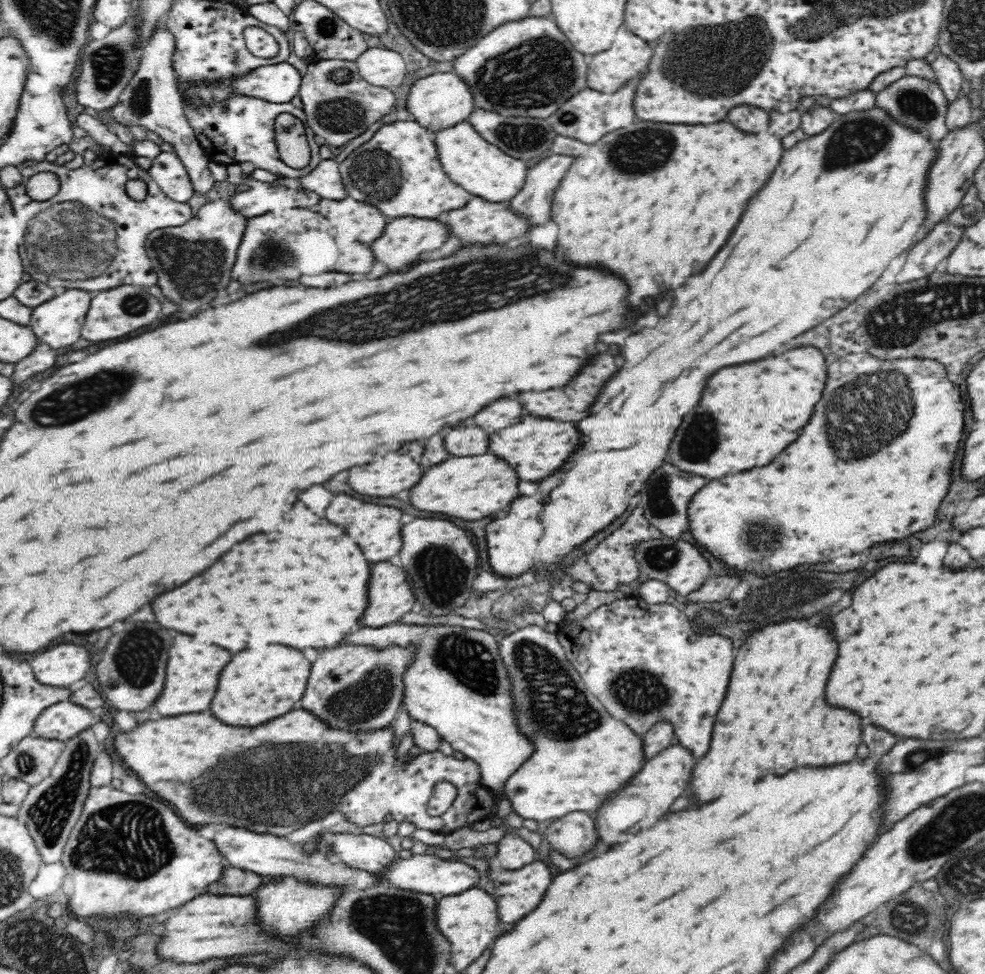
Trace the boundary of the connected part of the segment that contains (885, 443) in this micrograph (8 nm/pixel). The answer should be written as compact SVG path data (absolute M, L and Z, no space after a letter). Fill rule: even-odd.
M850 353L828 366L828 380L822 394L822 400L816 404L814 414L810 416L808 424L800 430L794 444L790 444L782 454L774 458L772 464L764 468L752 468L748 472L738 472L732 476L724 476L720 480L708 482L702 490L698 490L688 503L688 531L699 548L706 549L715 559L726 567L738 572L752 572L758 576L766 576L772 572L788 570L798 564L820 564L830 562L838 556L858 554L872 544L886 542L886 540L900 540L914 532L926 530L932 526L936 512L942 498L946 496L952 480L952 466L958 458L960 442L964 439L964 412L966 404L962 402L960 388L948 379L946 369L934 360L918 360L918 358L878 360L868 353ZM874 400L874 414L868 414L868 408Z

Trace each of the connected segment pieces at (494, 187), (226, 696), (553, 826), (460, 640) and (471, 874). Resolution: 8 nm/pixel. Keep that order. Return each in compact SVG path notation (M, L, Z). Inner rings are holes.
M467 120L435 133L435 144L446 174L464 190L468 190L471 196L490 203L506 203L522 190L528 171L526 161L508 156L484 140Z
M266 646L266 650L236 652L230 658L230 664L226 664L226 668L220 672L220 682L218 682L214 700L210 704L212 714L218 720L222 720L224 724L230 724L230 726L256 726L256 724L264 724L264 722L268 722L268 720L272 720L276 716L282 716L282 714L290 712L294 706L298 705L298 692L300 692L300 698L302 698L308 674L310 674L310 662L302 656L302 652L298 652L294 648Z
M574 811L555 819L545 831L551 848L566 856L582 856L594 844L594 819L588 811Z
M390 623L380 628L362 628L350 634L342 644L358 644L376 651L393 647L412 647L412 660L402 674L404 694L401 708L406 710L411 721L430 725L454 751L479 764L481 782L486 788L500 791L510 774L532 755L532 742L518 734L514 722L508 671L498 655L498 643L494 636L482 629L470 629L458 625Z
M432 852L412 855L411 858L406 858L406 860L400 858L396 864L389 869L386 868L384 875L387 882L394 887L435 896L460 894L468 888L476 887L476 884L480 882L480 874L468 864L443 860Z

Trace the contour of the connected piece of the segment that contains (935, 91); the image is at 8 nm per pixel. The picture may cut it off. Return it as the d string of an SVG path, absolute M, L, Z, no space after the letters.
M906 75L876 95L874 107L884 110L896 123L926 136L932 144L938 144L949 133L945 123L949 106L938 84Z

